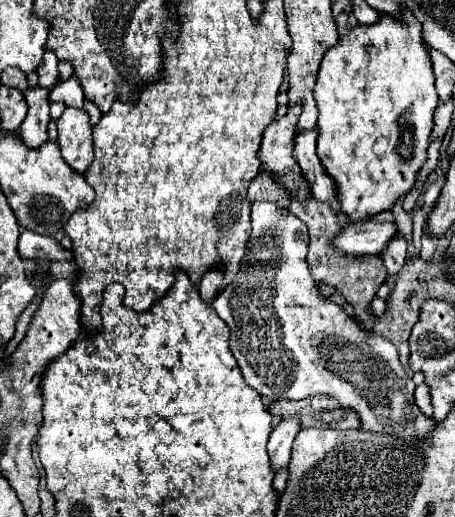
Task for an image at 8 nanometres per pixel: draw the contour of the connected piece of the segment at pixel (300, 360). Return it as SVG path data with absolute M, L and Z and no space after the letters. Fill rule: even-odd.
M254 202L250 218L252 232L240 262L242 268L238 270L234 282L212 302L216 314L230 328L230 350L246 384L268 400L302 400L314 394L330 394L338 398L342 406L360 414L364 430L396 438L426 436L436 422L426 418L418 406L414 406L414 382L406 376L392 342L366 330L358 320L348 316L342 306L330 302L318 292L320 284L310 274L306 262L310 242L308 226L274 202ZM256 264L264 268L250 270L250 266Z

